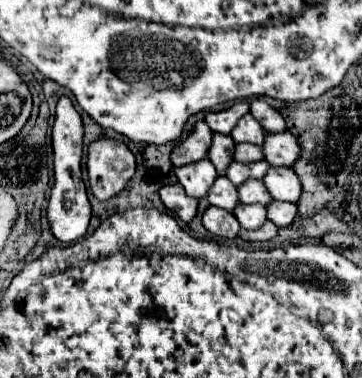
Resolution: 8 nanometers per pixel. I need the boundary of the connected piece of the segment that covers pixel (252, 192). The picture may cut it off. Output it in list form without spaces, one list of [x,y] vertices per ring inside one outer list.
[[[249,179],[241,187],[237,187],[237,191],[239,191],[239,201],[241,203],[269,205],[269,201],[273,201],[273,197],[269,197],[269,191],[265,189],[265,183],[263,181]]]

